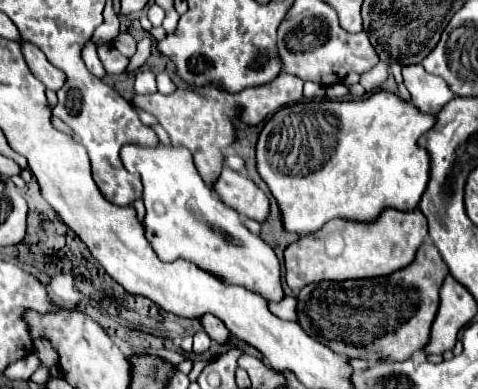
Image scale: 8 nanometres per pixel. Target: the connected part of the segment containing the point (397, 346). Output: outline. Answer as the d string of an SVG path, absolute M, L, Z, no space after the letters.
M427 240L419 246L415 260L391 276L305 286L297 296L299 326L349 358L363 358L369 364L405 360L427 344L439 306L439 288L447 274L449 270L439 250Z

